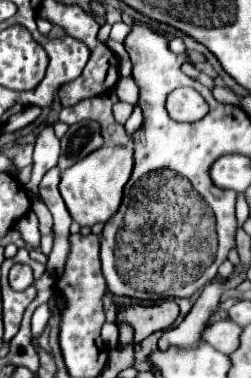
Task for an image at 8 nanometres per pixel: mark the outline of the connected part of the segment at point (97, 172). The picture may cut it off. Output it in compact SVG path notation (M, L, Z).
M101 147L89 153L85 159L77 161L73 167L61 173L59 191L73 217L81 227L93 227L95 223L105 223L121 205L123 187L131 177L135 165L133 151L127 147Z

